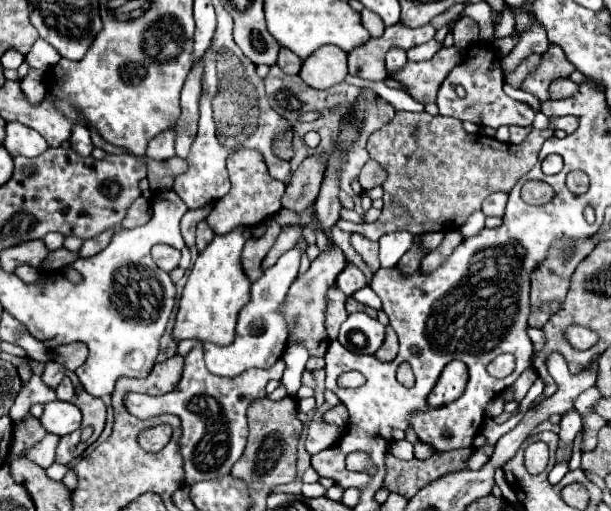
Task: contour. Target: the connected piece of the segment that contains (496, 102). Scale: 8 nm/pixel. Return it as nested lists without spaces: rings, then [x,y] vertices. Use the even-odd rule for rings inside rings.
[[[483,41],[469,47],[465,59],[457,67],[453,67],[449,77],[441,83],[439,95],[437,95],[439,113],[447,115],[447,117],[457,117],[461,121],[471,121],[471,123],[477,123],[483,127],[493,127],[493,129],[497,129],[501,125],[531,127],[535,111],[529,105],[519,103],[519,101],[505,95],[505,91],[503,91],[505,77],[501,71],[499,55],[495,53],[491,43],[485,43],[485,47],[481,43]],[[457,85],[465,87],[465,91],[467,91],[465,97],[457,97],[457,93],[455,93]]]

